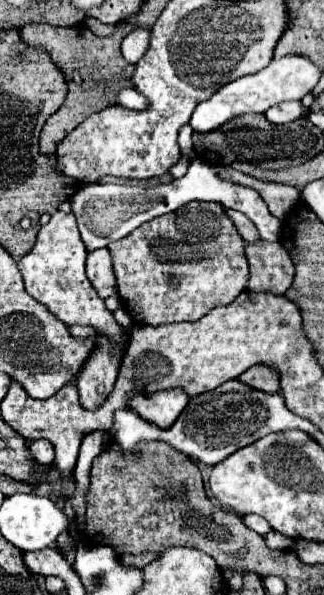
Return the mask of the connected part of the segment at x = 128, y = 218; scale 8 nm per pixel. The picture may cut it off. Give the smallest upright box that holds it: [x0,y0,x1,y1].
[69,159,281,251]

